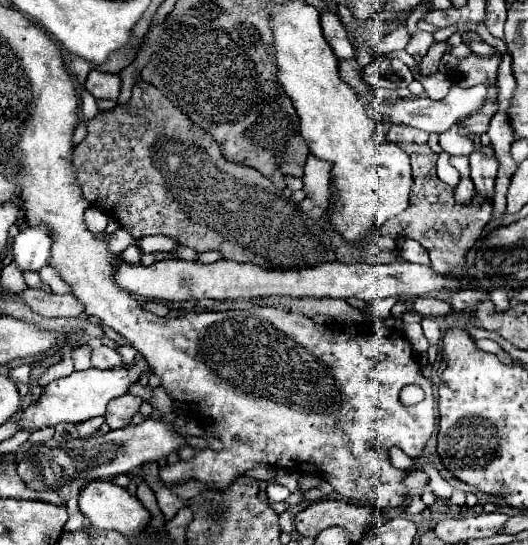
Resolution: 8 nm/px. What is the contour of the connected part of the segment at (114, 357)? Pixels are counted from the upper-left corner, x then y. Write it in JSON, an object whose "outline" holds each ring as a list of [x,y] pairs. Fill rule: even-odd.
{"outline":[[[105,345],[93,347],[93,351],[91,351],[91,363],[97,369],[119,369],[123,365],[121,355],[115,349],[105,347]]]}

